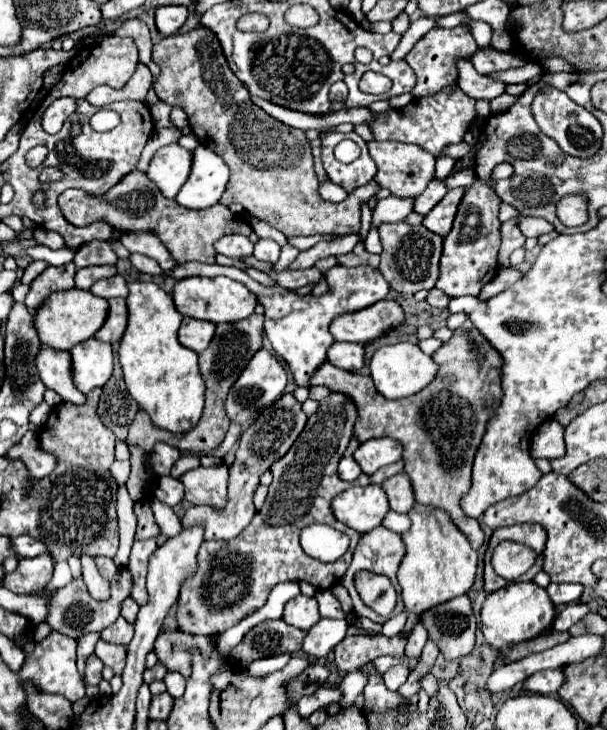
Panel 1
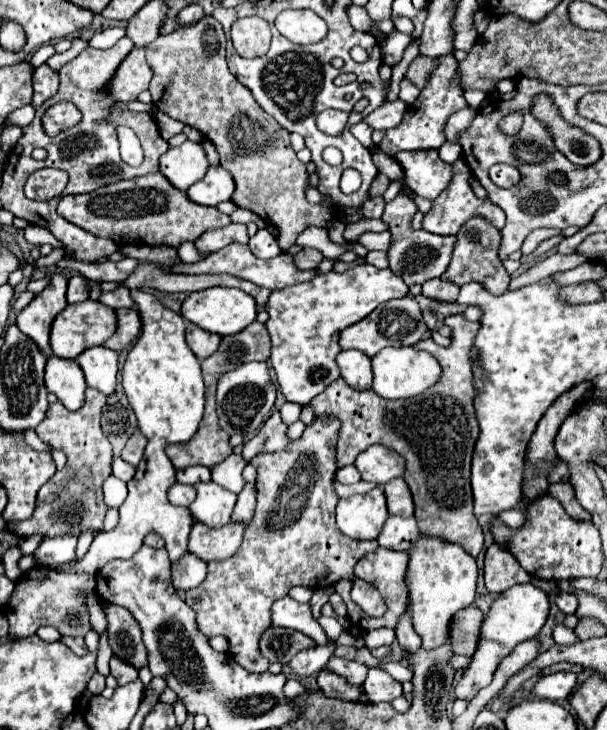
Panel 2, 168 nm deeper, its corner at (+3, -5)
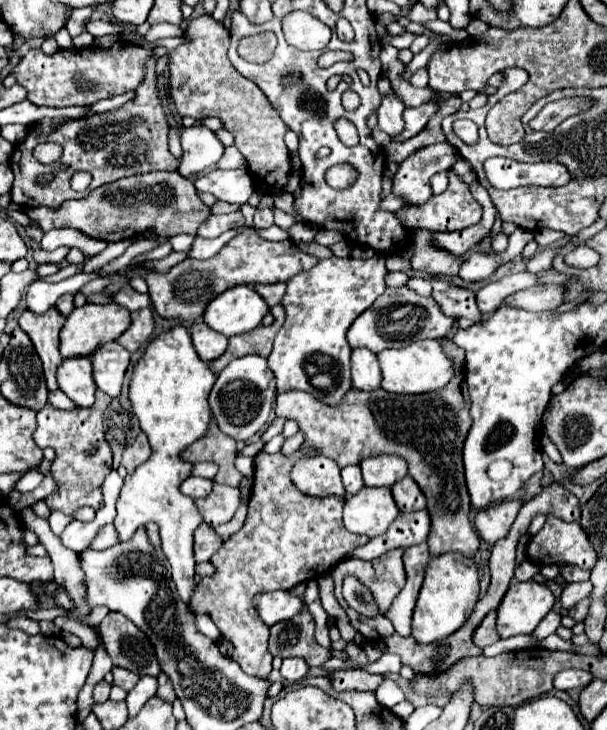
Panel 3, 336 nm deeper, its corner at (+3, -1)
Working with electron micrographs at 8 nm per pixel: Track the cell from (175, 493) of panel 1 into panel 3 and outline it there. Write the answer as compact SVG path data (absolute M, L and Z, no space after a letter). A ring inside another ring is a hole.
M189 476L183 484L181 484L181 492L189 498L201 498L207 496L213 488L213 480L205 480L205 478L197 478L197 476Z

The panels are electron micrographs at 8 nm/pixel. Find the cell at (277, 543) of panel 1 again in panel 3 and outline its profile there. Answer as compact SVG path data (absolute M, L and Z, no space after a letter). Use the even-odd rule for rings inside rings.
M261 450L255 456L255 478L245 526L223 542L217 554L213 554L211 562L215 566L215 574L199 580L189 602L197 614L207 614L217 624L219 632L233 644L231 658L237 660L249 676L267 678L273 660L267 650L269 626L257 616L257 608L253 606L255 596L319 580L331 574L333 566L343 562L355 548L369 542L367 536L345 530L341 520L343 498L307 496L295 488L291 468L301 458L317 454L319 452L313 450L297 450L285 456L281 452L267 454ZM339 550L343 550L345 556L337 556Z

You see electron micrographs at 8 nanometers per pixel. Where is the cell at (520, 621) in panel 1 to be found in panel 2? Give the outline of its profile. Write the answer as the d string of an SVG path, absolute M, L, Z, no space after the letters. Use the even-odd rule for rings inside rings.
M521 584L505 590L493 604L491 610L483 622L481 628L481 638L479 638L479 648L473 656L473 662L465 668L461 680L455 686L455 698L471 700L475 694L491 684L491 678L499 666L499 662L519 644L529 638L535 638L539 630L543 628L545 620L549 616L549 596L541 590L535 588L533 584Z

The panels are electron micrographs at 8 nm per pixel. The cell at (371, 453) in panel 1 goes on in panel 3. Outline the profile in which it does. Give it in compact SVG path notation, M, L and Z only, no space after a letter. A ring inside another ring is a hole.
M369 456L361 470L365 486L393 486L407 474L407 462L401 456Z

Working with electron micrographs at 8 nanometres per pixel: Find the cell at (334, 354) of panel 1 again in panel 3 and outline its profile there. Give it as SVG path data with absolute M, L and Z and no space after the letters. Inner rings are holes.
M365 348L351 352L351 382L357 390L377 390L381 386L381 370L377 356Z

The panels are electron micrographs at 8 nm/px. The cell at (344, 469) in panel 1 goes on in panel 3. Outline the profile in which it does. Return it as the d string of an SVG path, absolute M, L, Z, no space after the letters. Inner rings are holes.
M347 466L341 470L341 478L347 490L347 496L355 494L357 490L363 488L363 480L361 480L361 468L359 466Z

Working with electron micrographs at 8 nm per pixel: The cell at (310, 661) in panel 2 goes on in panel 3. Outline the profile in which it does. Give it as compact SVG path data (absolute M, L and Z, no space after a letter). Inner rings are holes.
M283 658L281 676L287 682L299 682L307 676L307 672L309 672L309 664L303 658Z

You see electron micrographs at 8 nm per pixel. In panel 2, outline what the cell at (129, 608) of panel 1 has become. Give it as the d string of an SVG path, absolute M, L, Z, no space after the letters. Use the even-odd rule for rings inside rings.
M107 606L107 636L113 654L137 670L147 666L147 650L141 640L141 628L129 610L121 606Z

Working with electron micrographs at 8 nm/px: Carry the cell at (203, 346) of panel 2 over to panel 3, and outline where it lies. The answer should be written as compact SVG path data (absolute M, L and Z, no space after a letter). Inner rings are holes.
M195 320L189 332L191 332L191 338L193 338L199 358L205 362L215 360L227 348L227 338L223 334L211 330L203 320Z

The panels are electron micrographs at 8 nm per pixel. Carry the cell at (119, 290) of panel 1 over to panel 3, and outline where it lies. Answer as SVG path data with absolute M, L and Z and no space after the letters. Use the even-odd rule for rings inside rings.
M129 284L123 286L119 292L113 294L113 302L117 302L119 306L125 306L127 310L135 312L135 310L141 310L141 308L147 308L151 304L149 296L147 294L139 294L135 292Z

